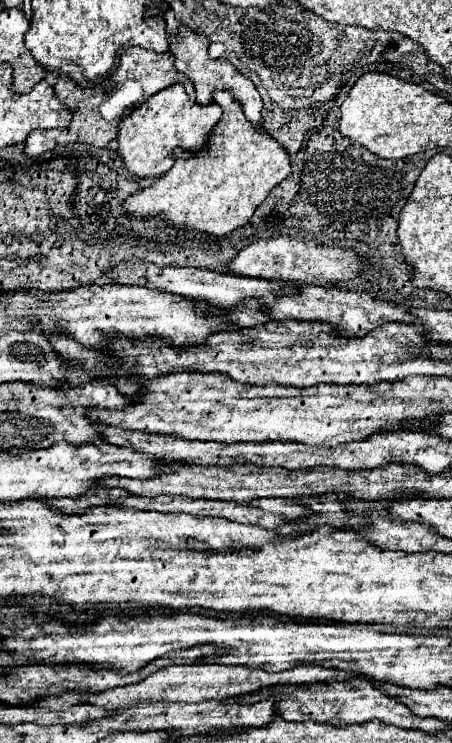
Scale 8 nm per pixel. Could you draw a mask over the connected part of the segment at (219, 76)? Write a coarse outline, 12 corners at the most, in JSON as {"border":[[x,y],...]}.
{"border":[[179,28],[169,40],[175,68],[211,104],[227,90],[255,126],[263,100],[255,84],[225,60],[209,60],[209,40]]}

